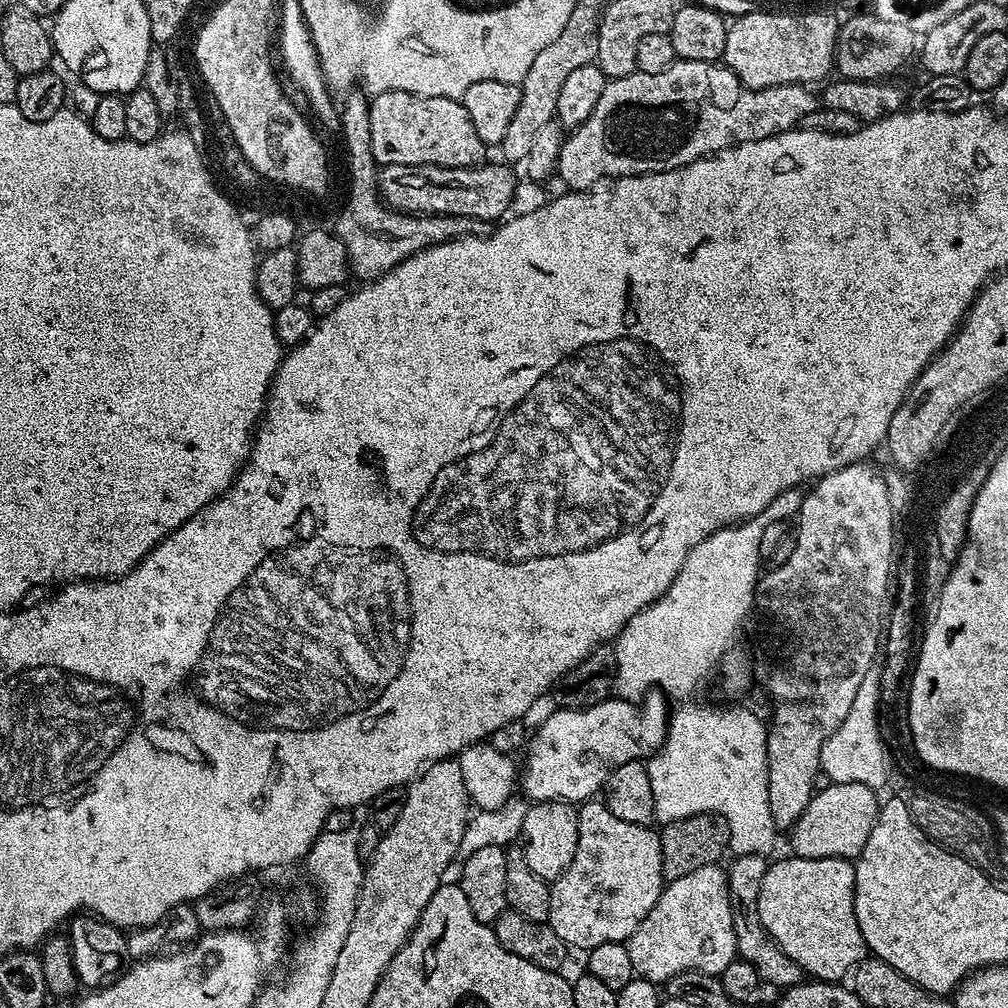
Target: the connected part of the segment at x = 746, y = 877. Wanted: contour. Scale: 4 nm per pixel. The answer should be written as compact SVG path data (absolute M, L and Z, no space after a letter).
M746 854L745 856L737 856L731 861L732 865L727 865L728 873L728 893L732 896L732 917L734 918L734 930L736 931L736 947L739 949L739 959L745 960L750 966L754 966L756 973L760 975L761 981L765 985L773 984L776 990L792 988L795 984L801 983L805 979L805 972L798 966L796 962L790 958L786 958L786 954L782 949L770 946L768 933L763 930L755 930L752 932L752 924L757 923L756 919L756 903L758 902L758 890L762 890L762 878L766 874L769 861L758 854Z

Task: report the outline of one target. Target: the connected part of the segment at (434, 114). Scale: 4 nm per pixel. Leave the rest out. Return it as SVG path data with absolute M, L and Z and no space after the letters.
M402 90L377 92L368 105L370 150L377 165L433 164L443 168L475 168L485 163L486 146L460 100L419 96Z

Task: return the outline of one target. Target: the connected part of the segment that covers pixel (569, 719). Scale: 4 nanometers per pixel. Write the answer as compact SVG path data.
M649 690L644 693L639 703L633 702L631 699L609 698L600 704L591 704L588 708L557 707L555 709L556 712L550 713L549 716L541 722L540 729L538 729L537 732L533 731L531 733L526 745L526 755L523 757L523 759L525 758L524 764L522 760L522 792L523 788L525 792L523 795L532 802L583 802L595 797L607 782L608 773L631 760L644 760L645 758L651 757L653 752L656 752L664 745L664 738L669 735L670 732L670 706L668 710L668 704L670 704L669 697L666 696L663 691Z

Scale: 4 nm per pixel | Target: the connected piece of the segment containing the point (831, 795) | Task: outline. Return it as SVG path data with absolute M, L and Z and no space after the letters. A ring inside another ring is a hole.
M856 782L833 783L826 790L816 792L790 829L791 851L802 858L839 856L841 860L855 861L866 846L866 838L870 838L870 830L874 830L876 796L872 788Z

